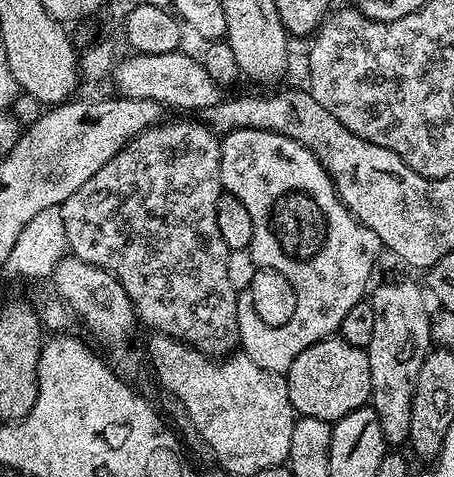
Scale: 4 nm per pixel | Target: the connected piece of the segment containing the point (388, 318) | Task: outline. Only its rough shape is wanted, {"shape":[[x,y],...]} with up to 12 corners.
{"shape":[[377,285],[365,350],[391,446],[410,441],[415,379],[433,348],[424,289]]}

